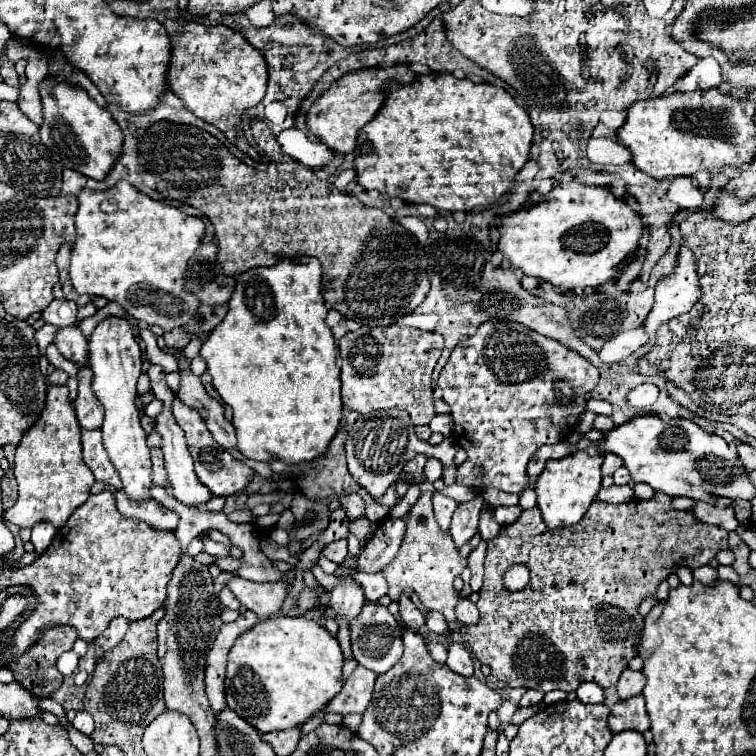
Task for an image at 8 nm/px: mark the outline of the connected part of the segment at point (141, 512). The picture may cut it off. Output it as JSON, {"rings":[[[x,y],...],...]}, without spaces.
{"rings":[[[118,491],[116,493],[116,505],[118,505],[118,511],[122,515],[146,521],[152,529],[176,529],[178,521],[180,521],[176,513],[172,513],[170,509],[166,509],[164,505],[160,505],[154,499],[136,505],[126,497],[126,493]]]}

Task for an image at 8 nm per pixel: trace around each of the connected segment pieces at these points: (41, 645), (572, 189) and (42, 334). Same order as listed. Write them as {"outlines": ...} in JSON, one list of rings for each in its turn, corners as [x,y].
{"outlines":[[[[58,625],[58,627],[46,629],[46,633],[42,633],[42,637],[28,651],[24,651],[22,655],[16,655],[12,661],[8,661],[6,667],[14,673],[16,681],[20,685],[24,685],[32,695],[50,697],[62,685],[62,675],[56,669],[56,659],[64,651],[70,651],[76,639],[78,639],[78,633],[74,633],[74,629],[70,629],[68,625]]],[[[570,183],[554,187],[540,203],[506,215],[498,233],[498,249],[510,267],[564,291],[572,291],[594,289],[614,279],[624,261],[638,249],[642,221],[640,215],[622,199],[614,197],[608,187]]],[[[46,323],[40,331],[36,331],[36,341],[38,341],[38,349],[40,349],[40,353],[44,353],[46,351],[46,347],[52,343],[52,339],[54,339],[54,325],[50,325],[50,323]]]]}

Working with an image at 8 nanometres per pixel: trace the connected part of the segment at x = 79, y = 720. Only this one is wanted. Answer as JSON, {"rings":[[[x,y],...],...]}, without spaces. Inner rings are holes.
{"rings":[[[78,711],[76,717],[74,717],[74,721],[72,721],[72,725],[74,725],[80,733],[84,733],[84,735],[90,735],[90,733],[94,731],[94,721],[92,721],[92,717],[90,717],[86,711]]]}

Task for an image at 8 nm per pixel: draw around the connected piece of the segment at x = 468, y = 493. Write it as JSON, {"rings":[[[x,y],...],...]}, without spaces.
{"rings":[[[442,477],[438,479],[438,481],[434,481],[432,485],[434,485],[434,491],[446,493],[448,497],[452,497],[452,499],[458,501],[458,503],[468,501],[468,499],[474,499],[474,497],[478,495],[478,491],[472,489],[472,487],[464,487],[464,485],[456,485],[456,483],[454,483],[454,485],[446,485],[442,480]]]}

